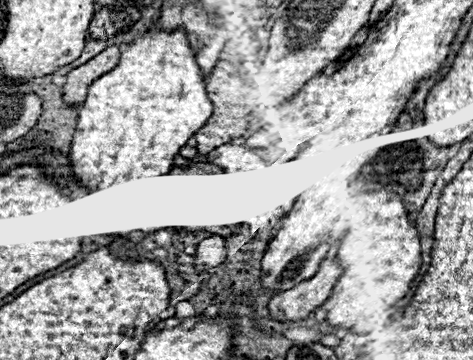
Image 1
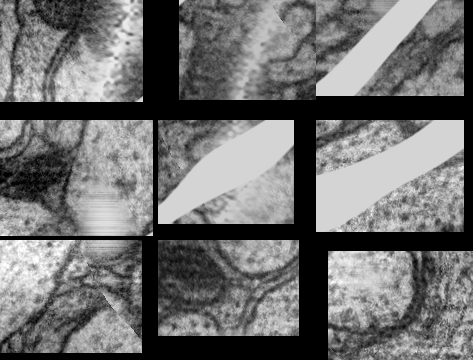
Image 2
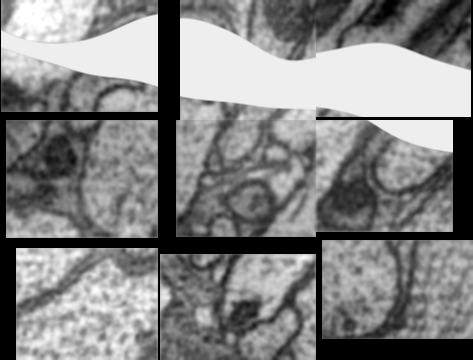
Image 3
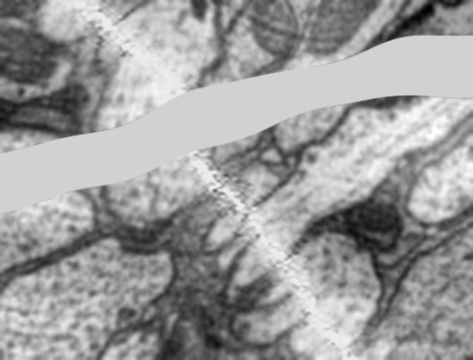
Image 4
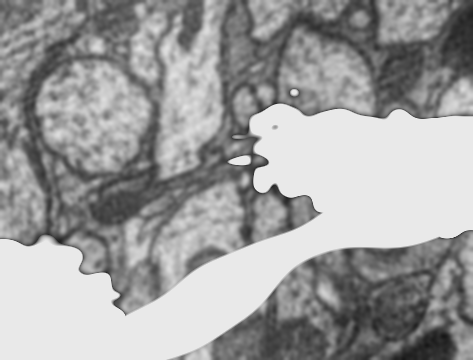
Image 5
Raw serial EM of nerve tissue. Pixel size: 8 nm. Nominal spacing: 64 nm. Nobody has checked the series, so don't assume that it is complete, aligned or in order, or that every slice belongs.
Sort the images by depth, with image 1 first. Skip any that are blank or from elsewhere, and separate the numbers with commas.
1, 4, 3, 2, 5

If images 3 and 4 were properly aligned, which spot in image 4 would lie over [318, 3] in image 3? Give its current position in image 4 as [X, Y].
[328, 34]

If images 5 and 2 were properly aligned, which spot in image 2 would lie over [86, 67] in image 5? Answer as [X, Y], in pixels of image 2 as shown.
[343, 322]

